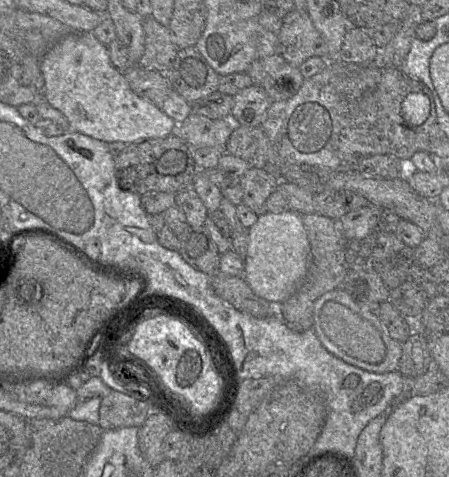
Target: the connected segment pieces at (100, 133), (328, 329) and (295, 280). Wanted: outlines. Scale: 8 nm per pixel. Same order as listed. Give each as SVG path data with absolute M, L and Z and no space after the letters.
M72 32L63 37L40 59L39 65L45 82L46 101L67 118L73 132L105 143L122 142L125 145L163 139L175 132L176 122L131 90L124 72L111 63L108 47L99 42L92 32Z
M342 287L314 302L313 329L327 351L350 365L373 373L398 371L403 343L389 335L375 312L357 303Z
M288 210L281 213L266 211L248 228L248 245L244 258L243 277L252 291L260 298L272 304L281 304L298 288L307 274L310 256L310 244L305 230L302 214Z

